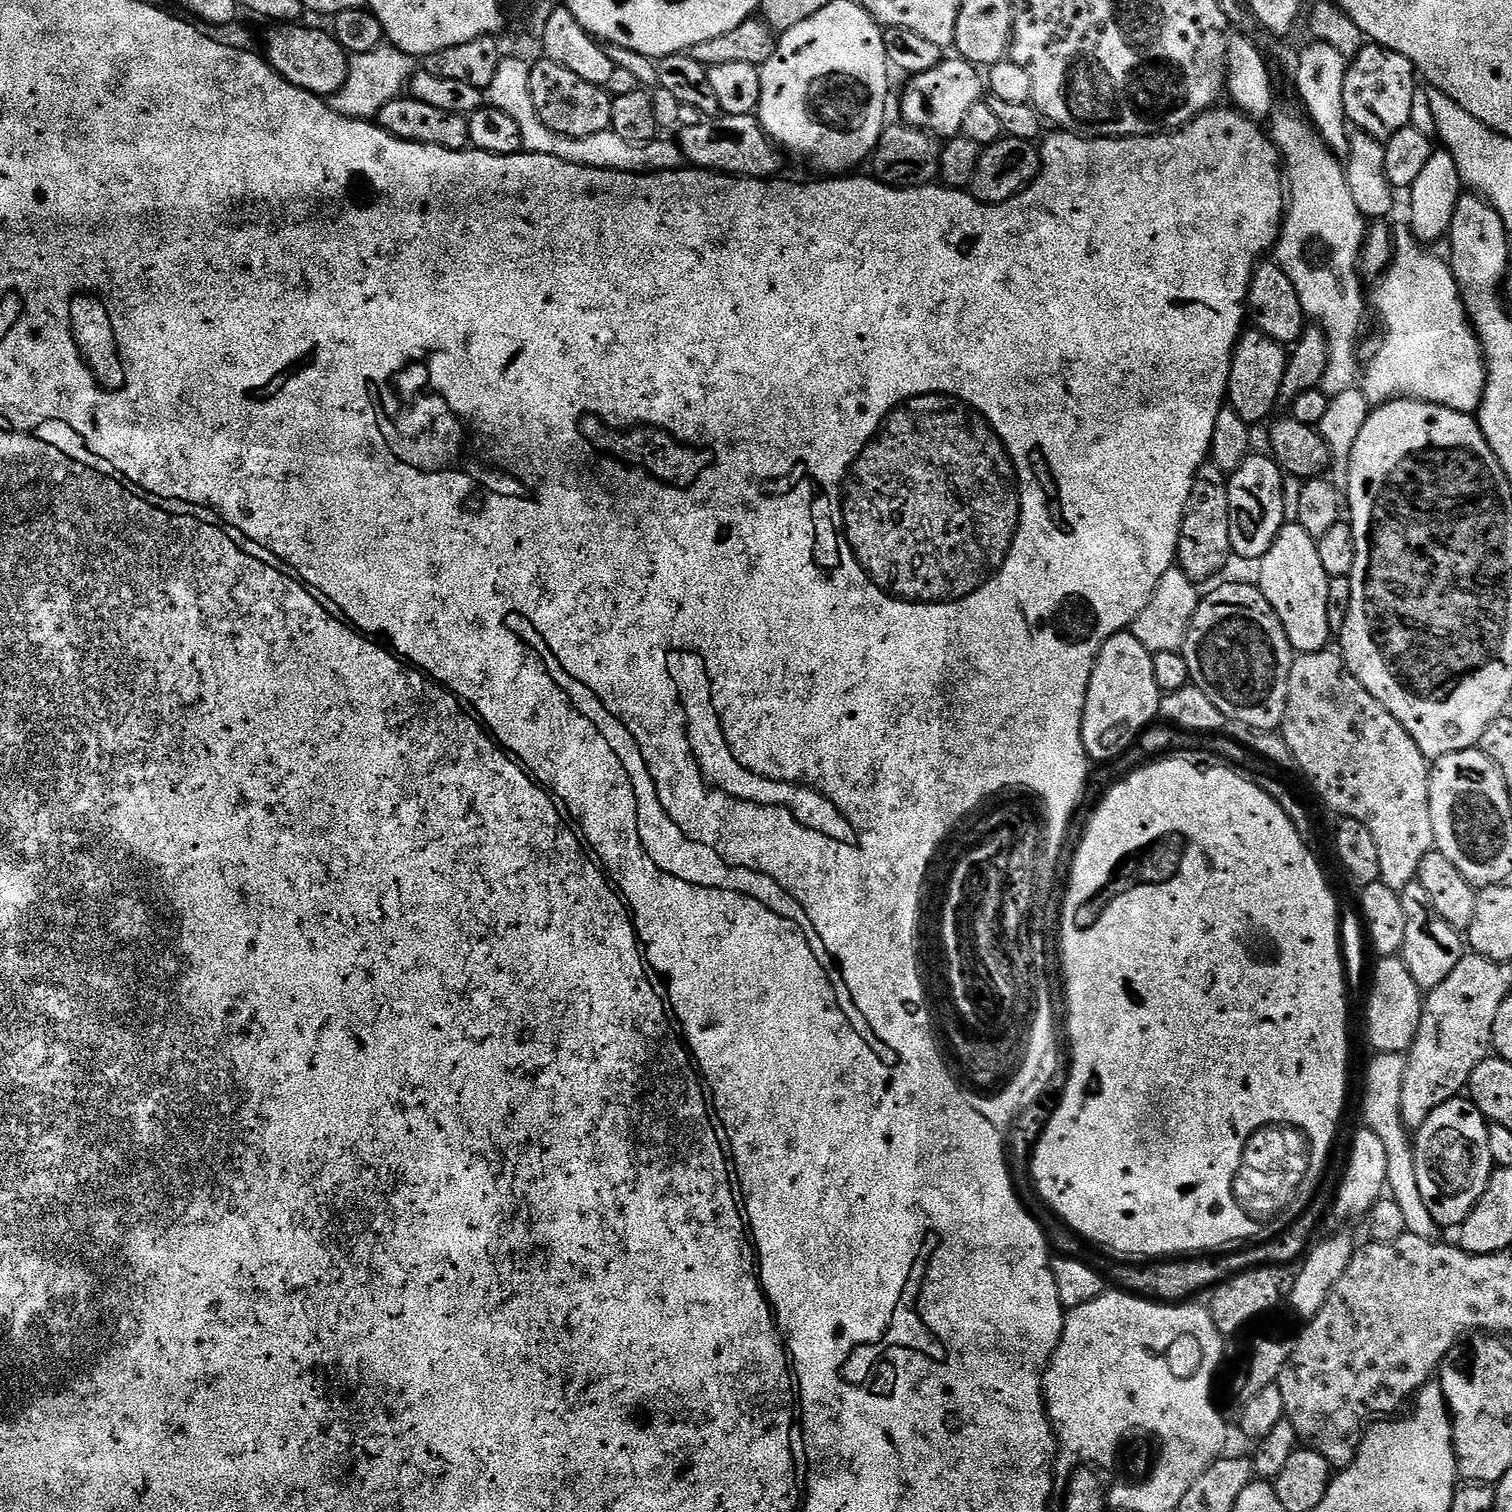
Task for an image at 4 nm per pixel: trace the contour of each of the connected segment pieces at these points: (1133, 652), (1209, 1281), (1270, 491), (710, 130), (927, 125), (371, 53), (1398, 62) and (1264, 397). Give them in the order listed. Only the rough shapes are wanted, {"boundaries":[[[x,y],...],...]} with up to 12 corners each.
{"boundaries":[[[1102,646],[1082,718],[1089,761],[1115,760],[1157,719],[1153,654]],[[1324,1188],[1286,1230],[1245,1252],[1116,1264],[1107,1279],[1188,1302],[1250,1268],[1292,1266],[1334,1200]],[[1253,454],[1228,476],[1230,546],[1259,562],[1284,529],[1286,473]],[[755,115],[679,131],[691,167],[766,180],[785,153]],[[945,58],[909,75],[903,123],[937,138],[961,135],[986,80]],[[387,42],[348,57],[330,98],[346,118],[372,120],[401,96],[417,57]],[[1375,42],[1351,57],[1344,109],[1387,142],[1409,127],[1418,76]],[[1245,331],[1226,400],[1249,426],[1278,408],[1285,345]]]}

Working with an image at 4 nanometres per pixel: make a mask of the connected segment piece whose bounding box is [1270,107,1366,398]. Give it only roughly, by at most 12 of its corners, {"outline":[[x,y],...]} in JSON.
{"outline":[[1277,107],[1288,199],[1274,260],[1357,383],[1366,218],[1341,157]]}

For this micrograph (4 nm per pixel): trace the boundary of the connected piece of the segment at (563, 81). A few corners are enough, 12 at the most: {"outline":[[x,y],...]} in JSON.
{"outline":[[540,58],[530,98],[550,130],[590,138],[611,128],[607,87]]}

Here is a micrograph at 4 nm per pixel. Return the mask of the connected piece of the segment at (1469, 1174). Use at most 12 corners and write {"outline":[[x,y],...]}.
{"outline":[[1471,1098],[1414,1132],[1422,1202],[1459,1229],[1494,1171]]}

